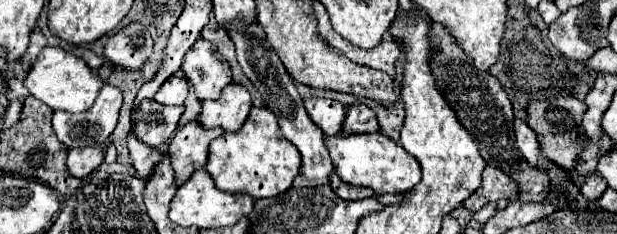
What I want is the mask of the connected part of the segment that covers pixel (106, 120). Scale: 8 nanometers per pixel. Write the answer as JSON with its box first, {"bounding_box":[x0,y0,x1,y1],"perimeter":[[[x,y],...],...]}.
{"bounding_box":[52,85,122,147],"perimeter":[[[104,85],[96,103],[84,113],[54,111],[52,129],[56,137],[68,147],[98,147],[104,145],[116,127],[118,111],[122,107],[122,93],[112,85]]]}

